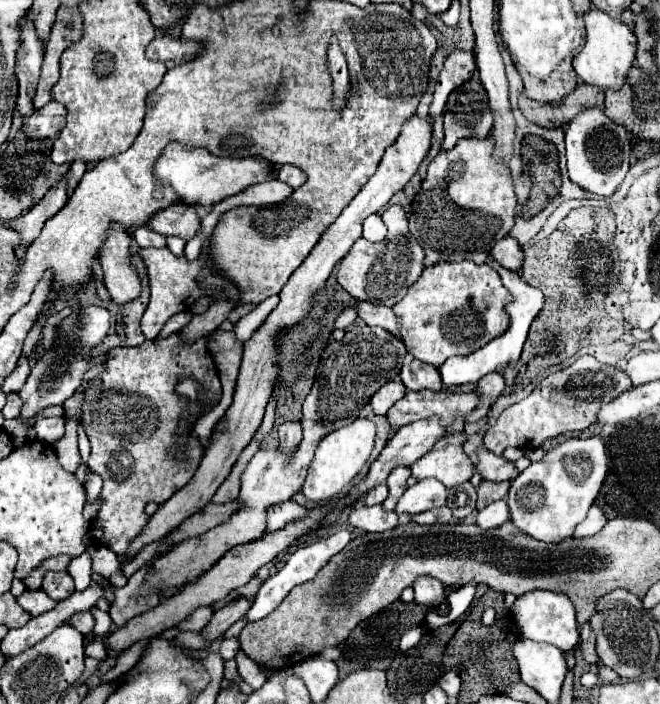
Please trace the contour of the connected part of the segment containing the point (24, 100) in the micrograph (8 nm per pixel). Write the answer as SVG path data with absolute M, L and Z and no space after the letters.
M28 16L20 22L20 46L16 54L16 78L18 78L18 102L16 110L24 116L32 114L32 98L40 76L40 64L44 58L44 44L40 42L34 24Z

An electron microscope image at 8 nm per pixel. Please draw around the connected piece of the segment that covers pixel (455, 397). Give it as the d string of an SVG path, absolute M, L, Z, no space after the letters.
M420 390L408 392L398 404L388 412L390 426L406 426L420 418L440 416L448 432L460 432L464 428L464 416L478 404L476 392L466 394L446 394L444 390Z

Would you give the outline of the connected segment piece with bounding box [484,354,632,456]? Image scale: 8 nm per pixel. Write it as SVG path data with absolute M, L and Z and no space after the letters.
M580 356L572 366L558 370L546 376L528 398L516 402L514 406L506 408L494 426L488 428L484 436L484 446L502 456L508 446L516 446L522 450L538 448L546 438L554 438L566 432L586 430L596 420L596 412L604 402L610 402L618 394L630 390L630 380L624 372L616 370L614 366L598 362L594 356Z

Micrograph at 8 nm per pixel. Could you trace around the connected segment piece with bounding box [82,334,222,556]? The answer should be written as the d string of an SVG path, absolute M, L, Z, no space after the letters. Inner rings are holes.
M170 334L160 342L144 342L136 348L116 348L110 354L122 354L124 358L120 364L112 364L108 358L106 372L96 378L94 386L86 388L82 426L92 444L88 468L104 480L100 492L104 502L92 524L92 538L124 556L130 542L142 534L150 520L144 512L146 502L166 502L194 476L204 446L190 430L180 434L178 426L186 410L192 410L190 418L194 420L206 404L218 402L222 386L214 360L208 354L206 338L184 346L178 334ZM184 378L192 378L202 386L196 404L176 392L176 384ZM172 446L178 446L184 458L174 456L170 452Z

